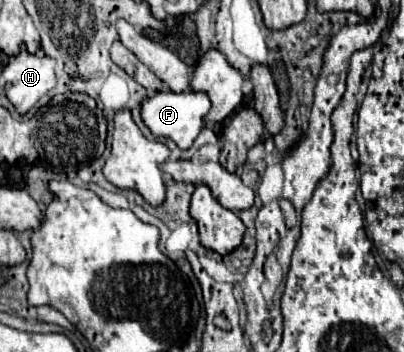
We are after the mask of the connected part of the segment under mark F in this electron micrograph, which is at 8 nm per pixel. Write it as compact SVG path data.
M157 91L141 103L143 123L155 137L167 137L175 141L181 149L189 149L203 127L203 117L207 115L211 103L205 93L173 93L173 91Z

